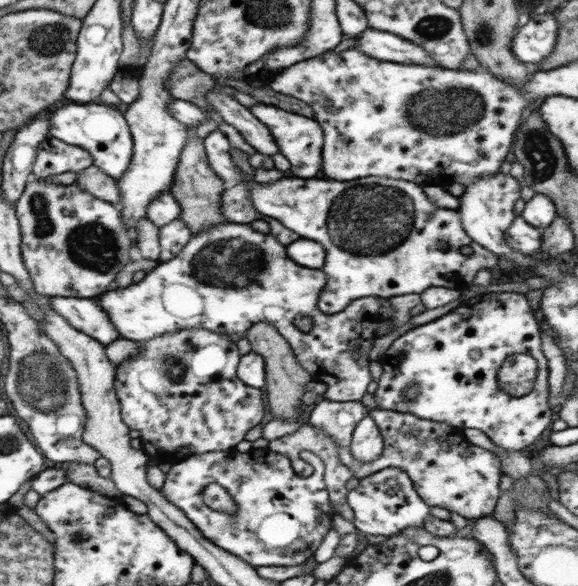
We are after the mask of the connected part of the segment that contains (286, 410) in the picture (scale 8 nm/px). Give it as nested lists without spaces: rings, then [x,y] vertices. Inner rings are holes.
[[[256,322],[255,325],[249,326],[244,335],[249,340],[251,350],[260,354],[264,359],[266,396],[268,396],[271,414],[274,418],[302,423],[301,418],[304,416],[302,398],[306,392],[306,385],[312,381],[312,375],[299,365],[288,341],[276,331],[272,324]]]

